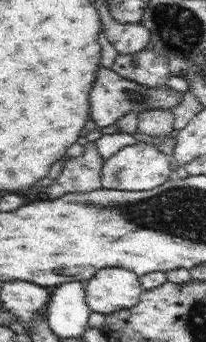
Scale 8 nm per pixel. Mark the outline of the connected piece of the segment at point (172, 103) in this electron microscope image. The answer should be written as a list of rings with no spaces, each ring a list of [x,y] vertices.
[[[99,64],[96,80],[89,94],[90,124],[99,129],[116,124],[122,116],[129,112],[144,112],[145,110],[166,110],[176,108],[183,97],[183,92],[168,87],[150,88],[137,82],[122,78],[117,72]]]

